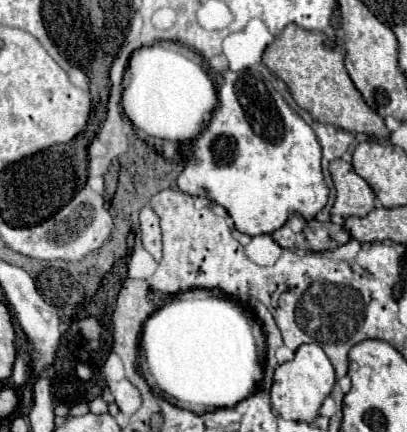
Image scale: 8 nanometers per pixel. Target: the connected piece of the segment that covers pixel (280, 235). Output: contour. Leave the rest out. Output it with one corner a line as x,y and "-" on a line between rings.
293,214
285,226
275,230
271,236
281,246
311,250
311,252
323,252
331,250
335,246
341,246
351,240
351,236
345,232
343,226
337,226
333,222
321,224
317,220
313,222
297,222
303,220
299,214

